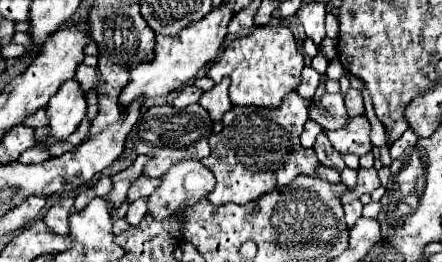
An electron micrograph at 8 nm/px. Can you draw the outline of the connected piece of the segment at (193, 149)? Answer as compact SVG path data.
M157 105L143 109L133 137L135 151L151 157L151 161L143 169L143 175L161 177L165 175L165 169L173 167L173 163L179 163L183 159L209 157L207 139L211 133L213 133L213 121L201 105L189 105L185 109L175 109L171 105Z

